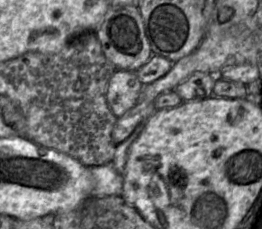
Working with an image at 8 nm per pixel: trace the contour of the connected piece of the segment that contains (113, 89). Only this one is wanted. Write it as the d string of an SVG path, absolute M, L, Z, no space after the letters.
M116 70L107 85L106 100L112 113L118 118L132 109L145 84L128 70Z

